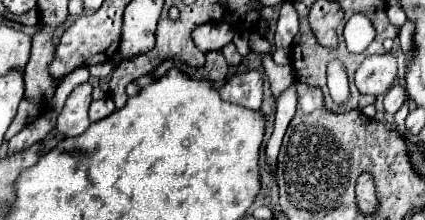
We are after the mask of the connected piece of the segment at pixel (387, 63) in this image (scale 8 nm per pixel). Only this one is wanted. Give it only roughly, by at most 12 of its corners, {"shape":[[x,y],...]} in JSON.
{"shape":[[391,54],[369,56],[355,74],[361,94],[385,94],[397,76]]}

